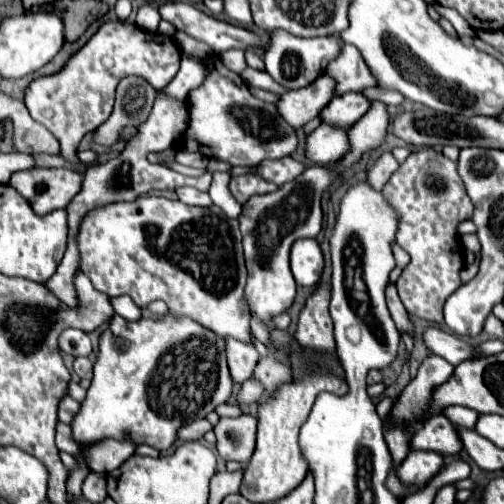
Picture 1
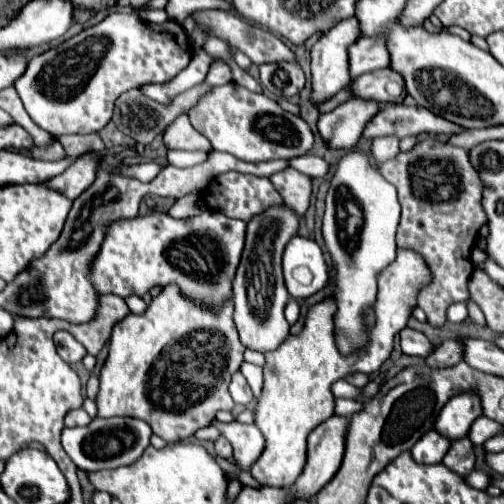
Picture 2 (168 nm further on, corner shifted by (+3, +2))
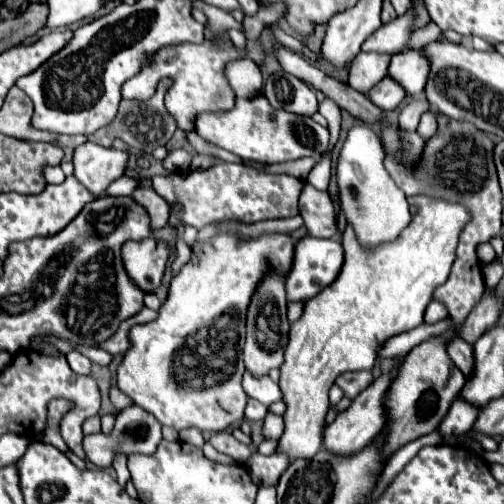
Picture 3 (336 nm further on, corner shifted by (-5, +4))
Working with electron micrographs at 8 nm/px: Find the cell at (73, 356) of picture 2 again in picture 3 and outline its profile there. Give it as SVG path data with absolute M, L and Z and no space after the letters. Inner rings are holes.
M72 349L68 355L66 355L66 359L68 359L68 363L70 363L70 367L72 367L72 371L74 373L78 373L78 375L88 375L90 373L90 359L88 357L84 357L80 351L76 351L76 349Z

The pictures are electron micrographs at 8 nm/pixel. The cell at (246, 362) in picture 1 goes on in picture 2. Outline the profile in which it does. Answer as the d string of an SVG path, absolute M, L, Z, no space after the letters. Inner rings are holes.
M240 371L232 377L230 395L232 395L232 399L234 399L238 405L242 405L242 407L248 407L248 405L252 403L252 399L254 399L254 397L252 397L252 391L250 391L250 387L248 387L248 383L246 383L246 379L242 377Z

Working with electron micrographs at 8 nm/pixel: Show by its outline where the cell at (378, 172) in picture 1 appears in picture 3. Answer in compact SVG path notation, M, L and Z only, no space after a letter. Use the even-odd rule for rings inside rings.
M416 97L410 105L406 105L400 113L400 129L404 131L416 131L420 115L428 111L428 101L424 97Z

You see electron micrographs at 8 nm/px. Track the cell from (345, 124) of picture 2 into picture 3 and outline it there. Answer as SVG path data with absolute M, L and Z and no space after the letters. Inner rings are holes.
M384 77L378 85L374 85L374 87L368 91L368 99L370 99L376 107L380 107L380 109L384 109L384 111L396 109L398 103L400 103L404 97L406 97L404 89L402 89L396 81L392 81L390 77Z

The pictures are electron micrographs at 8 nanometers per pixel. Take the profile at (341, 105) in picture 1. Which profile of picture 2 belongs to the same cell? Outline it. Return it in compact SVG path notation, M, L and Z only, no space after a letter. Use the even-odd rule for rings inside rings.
M384 67L372 73L360 75L352 83L352 91L358 97L368 97L378 103L402 103L406 97L404 79L392 67Z

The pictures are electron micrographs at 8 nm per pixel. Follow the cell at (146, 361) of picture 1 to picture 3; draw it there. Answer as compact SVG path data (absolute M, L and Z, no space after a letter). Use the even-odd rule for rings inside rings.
M220 233L200 255L198 265L184 265L182 271L172 279L168 297L162 303L156 321L136 325L130 329L130 349L126 351L122 363L116 371L118 389L128 395L134 405L144 407L152 413L162 425L182 429L200 429L200 431L224 431L232 423L244 419L246 393L242 389L244 375L244 337L246 337L246 309L250 297L264 275L266 265L288 273L294 257L294 241L290 235L262 235L258 239L238 239L228 233Z

